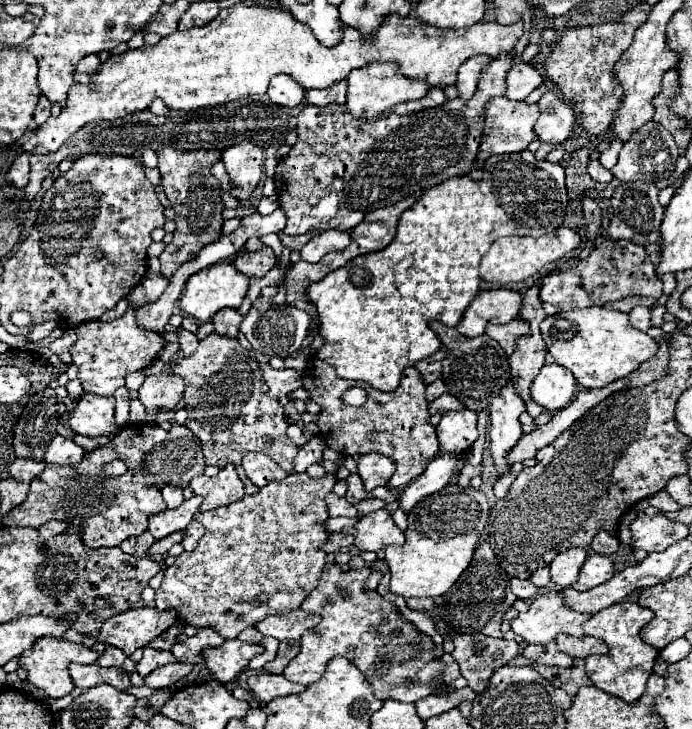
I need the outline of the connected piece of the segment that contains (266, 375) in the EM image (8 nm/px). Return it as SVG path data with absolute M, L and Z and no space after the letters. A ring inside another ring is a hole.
M261 365L263 369L263 379L269 385L269 395L275 399L287 397L289 393L293 393L295 389L301 387L301 375L295 373L293 369L283 369L283 371L275 371L271 365Z

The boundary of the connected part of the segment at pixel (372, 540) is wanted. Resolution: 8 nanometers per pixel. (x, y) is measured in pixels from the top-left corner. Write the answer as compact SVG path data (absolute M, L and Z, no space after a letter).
M379 509L379 511L365 515L355 525L345 527L341 533L353 535L355 547L359 551L379 551L379 549L385 549L387 545L403 545L405 543L403 531L393 523L387 509Z

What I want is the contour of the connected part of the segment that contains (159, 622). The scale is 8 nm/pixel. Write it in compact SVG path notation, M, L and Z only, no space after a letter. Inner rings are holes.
M137 607L113 615L103 623L97 643L113 645L125 655L131 655L135 649L145 647L151 639L159 637L167 627L175 623L175 609L159 611L155 607Z

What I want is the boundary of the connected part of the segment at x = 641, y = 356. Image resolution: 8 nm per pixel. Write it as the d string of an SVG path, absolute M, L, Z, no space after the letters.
M605 307L561 311L545 317L541 323L541 335L555 363L569 369L585 389L603 389L605 385L631 375L641 363L649 361L659 347L647 333L631 327L625 313Z

